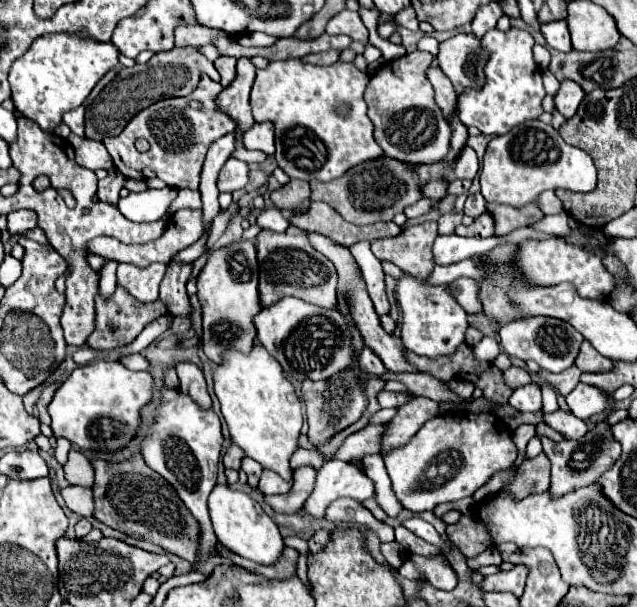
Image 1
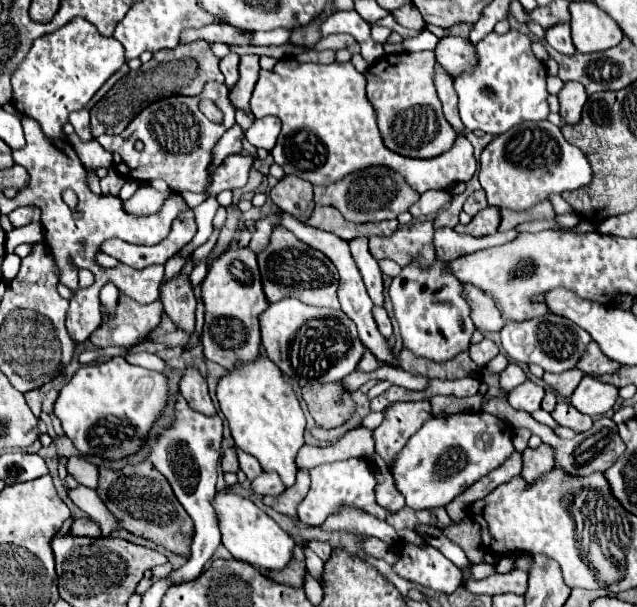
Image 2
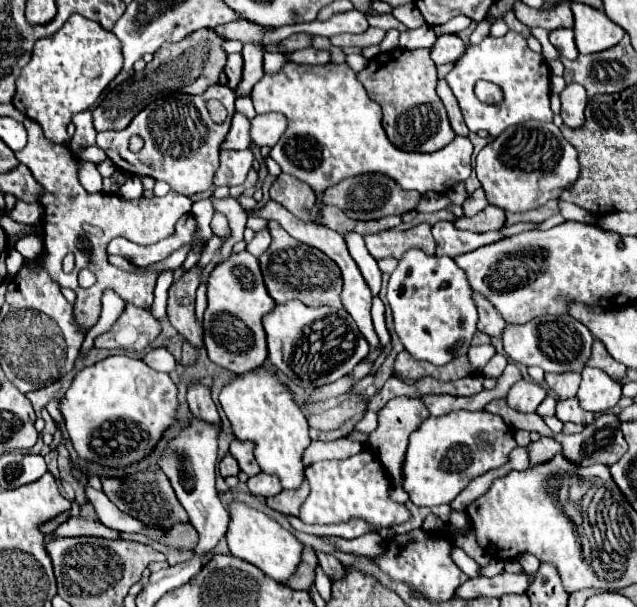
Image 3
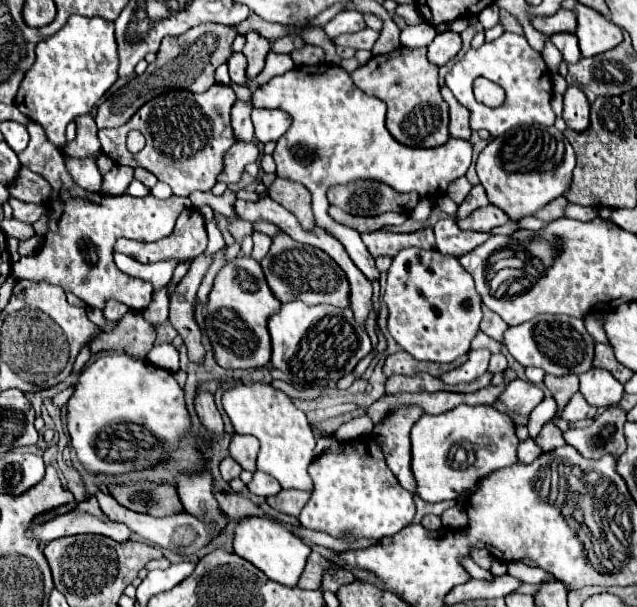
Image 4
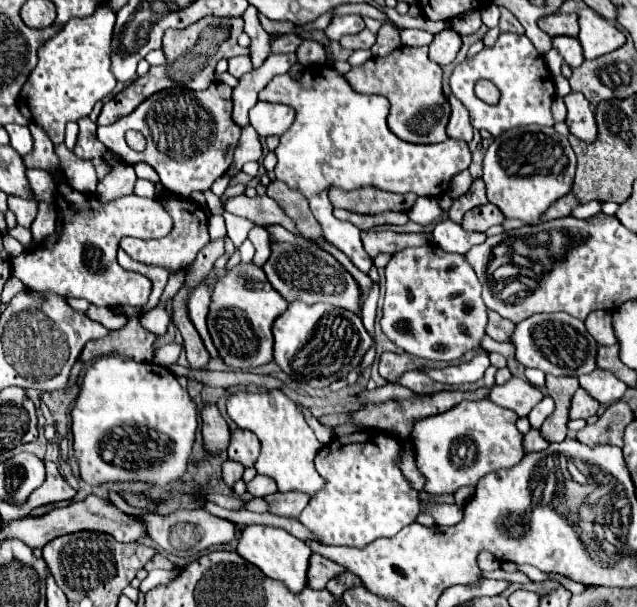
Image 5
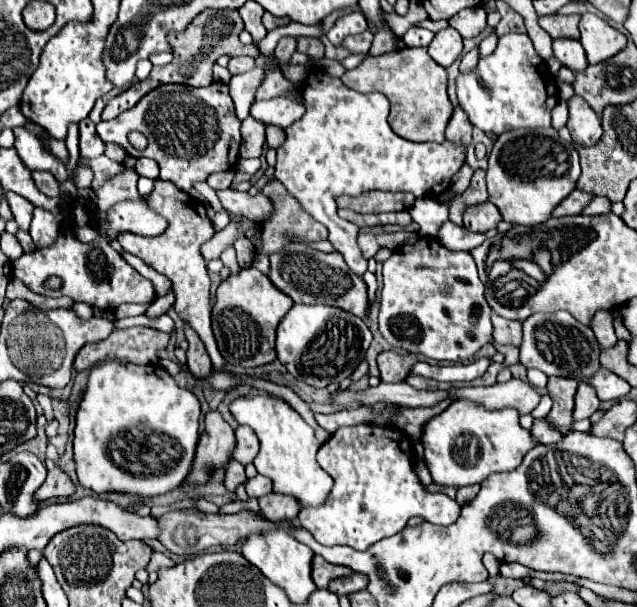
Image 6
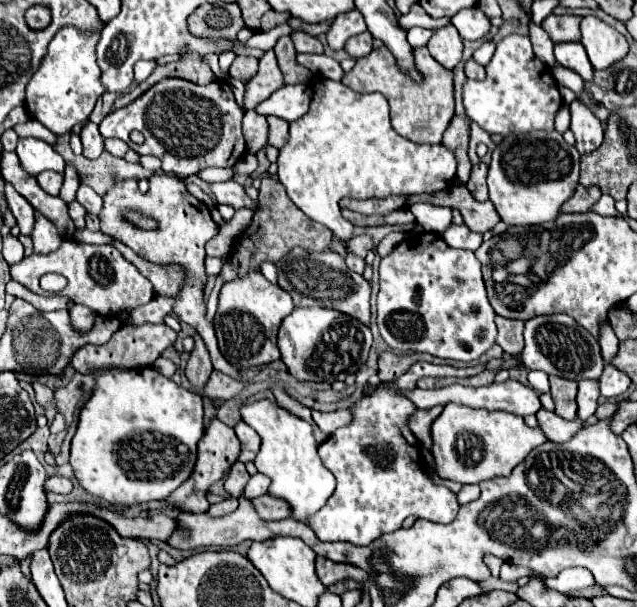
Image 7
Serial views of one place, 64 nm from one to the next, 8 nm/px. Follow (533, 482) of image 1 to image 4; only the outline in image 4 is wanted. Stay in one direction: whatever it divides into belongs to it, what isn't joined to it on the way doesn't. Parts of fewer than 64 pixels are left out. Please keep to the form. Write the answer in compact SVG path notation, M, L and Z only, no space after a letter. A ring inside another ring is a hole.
M550 420L548 424L542 426L540 434L538 434L538 440L540 440L540 446L542 446L542 452L546 450L552 450L552 448L558 448L558 446L564 446L564 438L562 438L562 430Z

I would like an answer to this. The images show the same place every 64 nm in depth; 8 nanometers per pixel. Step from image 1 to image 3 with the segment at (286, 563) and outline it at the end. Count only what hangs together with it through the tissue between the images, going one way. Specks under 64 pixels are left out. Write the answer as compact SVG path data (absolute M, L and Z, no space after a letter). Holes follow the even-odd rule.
M306 546L304 548L304 556L300 562L300 568L296 572L296 576L292 576L292 580L288 580L288 586L294 590L310 590L314 584L314 576L316 576L316 566L318 566L318 558L316 552Z

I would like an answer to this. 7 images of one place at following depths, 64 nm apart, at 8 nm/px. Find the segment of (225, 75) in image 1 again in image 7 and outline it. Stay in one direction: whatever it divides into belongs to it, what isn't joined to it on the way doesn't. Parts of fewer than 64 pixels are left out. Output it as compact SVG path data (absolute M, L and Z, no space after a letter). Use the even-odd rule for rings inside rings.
M236 56L236 60L230 66L230 76L240 80L250 80L258 72L258 60L250 56Z

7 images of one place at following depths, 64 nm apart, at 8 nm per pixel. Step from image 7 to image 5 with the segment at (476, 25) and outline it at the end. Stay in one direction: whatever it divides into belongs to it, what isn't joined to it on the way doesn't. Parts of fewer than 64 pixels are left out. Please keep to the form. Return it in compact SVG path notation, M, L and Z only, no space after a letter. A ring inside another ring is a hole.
M470 10L470 12L464 12L460 18L454 18L450 22L450 26L462 34L462 36L468 36L468 34L476 34L482 26L482 14L480 10Z

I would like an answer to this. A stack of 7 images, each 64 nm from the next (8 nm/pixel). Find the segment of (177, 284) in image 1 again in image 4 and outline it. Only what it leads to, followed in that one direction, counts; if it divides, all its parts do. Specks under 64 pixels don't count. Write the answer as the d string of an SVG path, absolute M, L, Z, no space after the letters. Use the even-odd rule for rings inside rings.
M200 254L190 262L188 274L182 278L182 282L174 288L170 294L170 322L182 336L188 358L196 364L204 362L204 346L202 346L202 334L200 328L192 316L192 304L196 300L198 286L208 272L210 264L214 260L214 254Z

